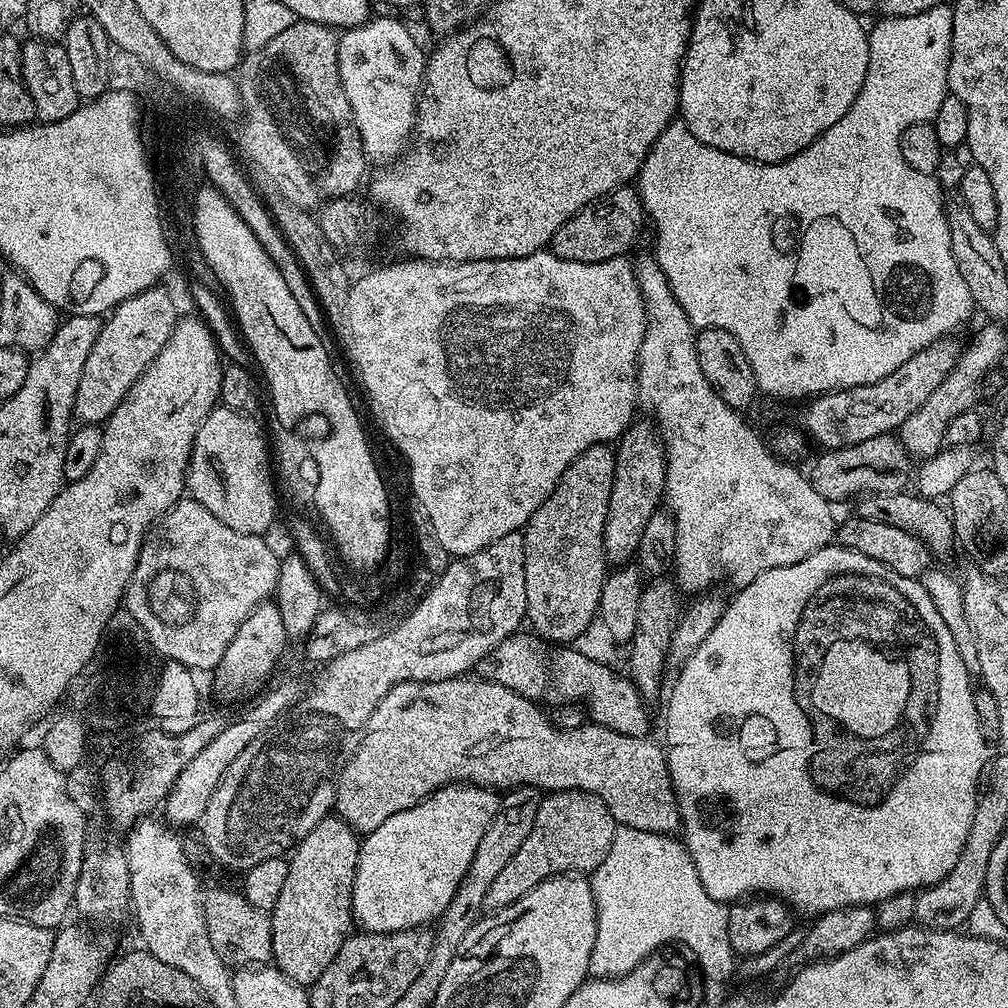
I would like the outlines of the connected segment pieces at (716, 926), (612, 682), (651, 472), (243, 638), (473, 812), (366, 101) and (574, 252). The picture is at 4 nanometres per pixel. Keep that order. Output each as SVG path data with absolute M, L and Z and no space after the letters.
M617 827L610 850L595 865L590 883L596 898L596 941L592 947L590 969L593 977L625 976L647 956L659 953L663 944L676 943L689 948L685 949L694 957L705 981L724 984L733 979L738 957L728 941L728 908L706 894L702 878L698 878L696 863L675 835Z
M517 634L508 636L502 643L497 645L490 653L490 660L496 663L496 672L494 679L502 686L514 690L520 696L526 697L527 700L534 700L544 706L555 706L559 704L579 704L586 709L591 723L601 724L610 730L618 730L618 734L627 736L649 735L648 727L651 726L652 720L648 717L648 708L644 705L645 697L639 688L632 683L627 675L619 676L616 672L611 672L604 664L599 664L596 660L591 660L584 652L575 652L575 647L564 646L559 649L557 656L548 656L548 652L539 639L531 635Z
M651 419L639 420L629 424L615 449L616 469L612 475L612 489L604 527L604 559L612 566L627 565L635 557L642 530L646 530L646 522L650 522L650 518L658 511L658 502L661 503L664 494L664 441Z
M275 602L259 604L255 610L238 626L238 634L226 646L222 662L214 669L216 692L220 696L236 696L239 692L252 692L263 689L269 683L268 675L276 668L280 655L284 652L284 643L289 643L286 628L282 626L282 614L278 614Z
M471 782L445 784L410 810L402 810L378 830L367 833L360 841L360 857L352 887L352 919L366 932L409 932L411 928L431 925L450 906L482 834L498 811L498 796L493 789Z
M392 16L369 18L359 28L339 33L338 70L369 161L387 165L405 151L416 126L416 103L424 87L425 63L426 52L420 49L411 30Z
M632 186L616 188L607 196L586 204L582 211L575 212L554 234L550 250L558 258L570 262L606 262L628 253L635 246L644 224L646 228L644 202L639 191Z

